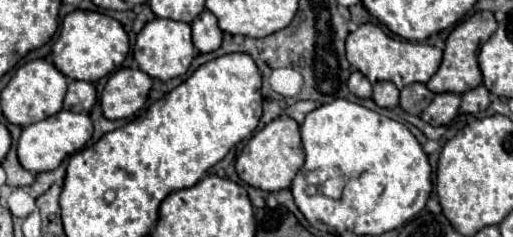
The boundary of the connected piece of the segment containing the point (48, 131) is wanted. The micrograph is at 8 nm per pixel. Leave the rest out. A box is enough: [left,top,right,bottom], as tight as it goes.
[17,111,93,173]

